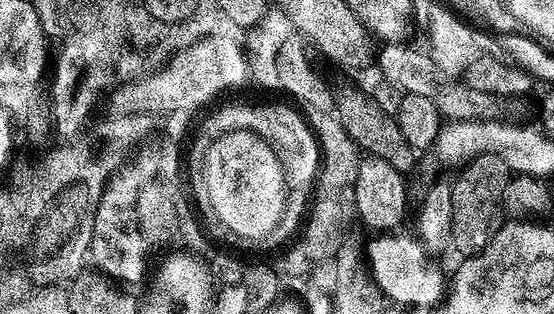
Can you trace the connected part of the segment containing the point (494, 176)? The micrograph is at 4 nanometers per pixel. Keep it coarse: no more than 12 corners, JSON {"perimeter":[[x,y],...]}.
{"perimeter":[[476,154],[452,184],[450,245],[481,252],[504,221],[505,160]]}

